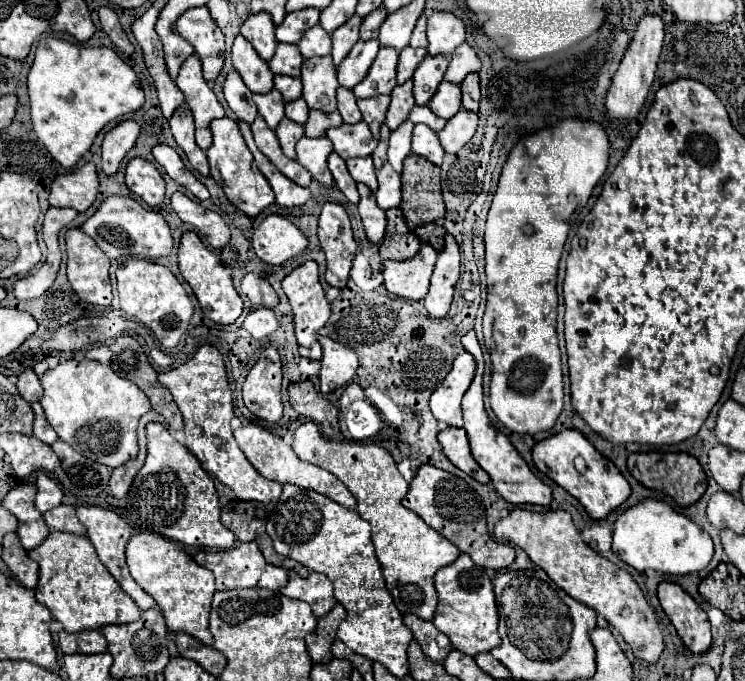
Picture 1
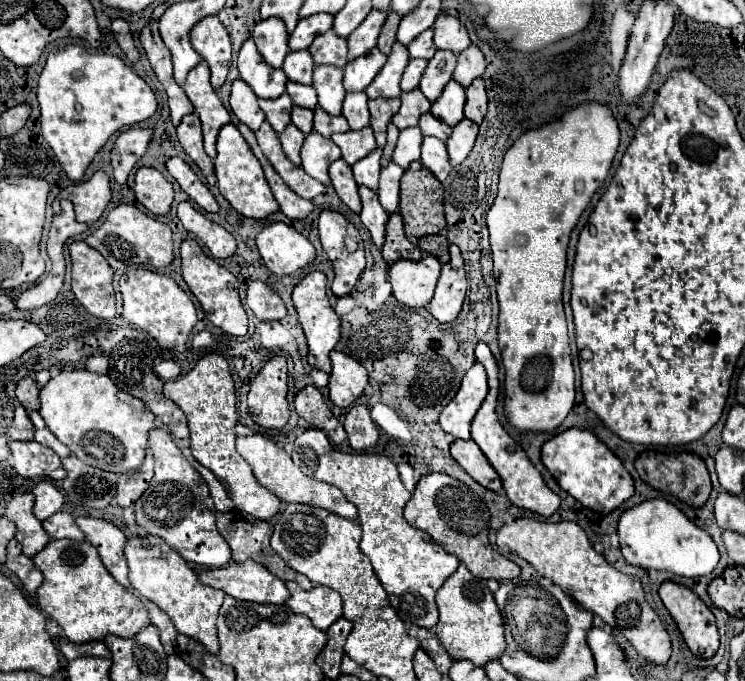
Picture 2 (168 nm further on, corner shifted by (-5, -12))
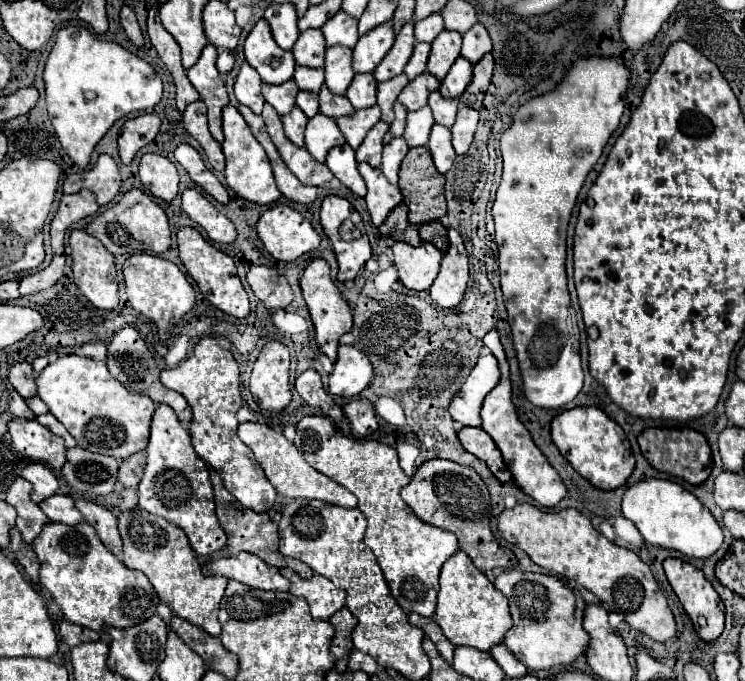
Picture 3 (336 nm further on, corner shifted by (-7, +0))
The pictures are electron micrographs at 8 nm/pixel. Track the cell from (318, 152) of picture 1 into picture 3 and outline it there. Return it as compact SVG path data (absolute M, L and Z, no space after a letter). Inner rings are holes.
M316 114L314 118L308 120L306 126L306 150L318 160L324 162L326 154L334 148L334 146L342 146L346 140L342 136L342 132L338 130L336 122L330 122L328 116Z

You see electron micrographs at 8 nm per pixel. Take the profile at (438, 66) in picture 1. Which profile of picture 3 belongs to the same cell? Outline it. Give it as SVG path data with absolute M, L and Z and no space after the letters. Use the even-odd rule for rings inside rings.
M440 32L438 38L432 42L432 52L428 58L428 72L442 80L450 66L456 62L460 56L460 46L462 46L462 36L458 32Z

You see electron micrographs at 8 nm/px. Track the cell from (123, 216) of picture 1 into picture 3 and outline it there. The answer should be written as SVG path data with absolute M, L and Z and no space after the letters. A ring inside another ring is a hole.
M132 188L126 192L120 202L116 202L112 208L102 212L98 218L94 218L88 226L86 232L98 238L114 256L120 254L162 254L170 248L170 224L166 212L142 190Z

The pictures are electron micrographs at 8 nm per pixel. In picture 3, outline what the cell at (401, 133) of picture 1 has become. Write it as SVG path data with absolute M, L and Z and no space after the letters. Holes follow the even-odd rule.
M428 106L416 110L416 112L408 112L408 118L406 118L406 130L404 130L404 140L410 148L414 146L426 146L428 142L428 134L430 134L430 128L434 124L434 118L432 118L432 112Z

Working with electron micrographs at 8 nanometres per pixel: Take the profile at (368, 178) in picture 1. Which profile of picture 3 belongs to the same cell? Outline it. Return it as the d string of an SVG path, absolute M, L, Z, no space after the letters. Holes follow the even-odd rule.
M378 122L368 136L364 138L364 142L360 144L360 148L356 150L356 160L358 162L368 162L372 168L380 168L380 156L382 156L382 140L384 134L388 132L388 126Z

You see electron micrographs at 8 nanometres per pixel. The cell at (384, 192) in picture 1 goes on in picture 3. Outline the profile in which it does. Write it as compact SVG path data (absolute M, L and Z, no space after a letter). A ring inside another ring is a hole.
M392 138L390 144L384 146L380 170L384 172L388 182L394 186L398 184L398 170L400 170L400 164L402 164L406 152L408 152L408 146L406 146L404 138Z

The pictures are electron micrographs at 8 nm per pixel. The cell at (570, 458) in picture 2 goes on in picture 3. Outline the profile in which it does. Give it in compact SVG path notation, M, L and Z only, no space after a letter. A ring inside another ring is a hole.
M578 406L560 412L552 420L550 436L560 454L572 464L572 468L600 490L620 488L634 472L634 456L624 430L614 420L610 420L600 408Z

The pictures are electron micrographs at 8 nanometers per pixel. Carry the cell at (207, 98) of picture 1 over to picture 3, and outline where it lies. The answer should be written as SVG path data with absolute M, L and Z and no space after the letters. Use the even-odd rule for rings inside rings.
M206 46L200 54L200 60L188 70L188 80L198 90L200 100L208 108L208 126L216 142L222 142L222 108L228 104L226 86L216 70L216 48Z

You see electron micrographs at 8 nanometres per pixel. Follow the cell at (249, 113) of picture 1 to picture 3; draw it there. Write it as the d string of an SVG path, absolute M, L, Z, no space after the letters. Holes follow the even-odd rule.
M244 62L238 72L238 78L234 82L234 94L236 94L238 102L252 108L254 114L260 114L262 106L264 106L260 86L262 86L262 80L260 80L258 72L250 64Z

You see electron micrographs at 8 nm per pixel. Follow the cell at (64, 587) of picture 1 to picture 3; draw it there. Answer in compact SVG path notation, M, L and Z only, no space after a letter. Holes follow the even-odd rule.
M46 524L44 530L38 534L38 538L34 540L34 552L42 564L40 570L40 584L52 594L54 602L60 606L60 610L64 612L66 620L78 626L86 626L90 630L100 630L104 624L110 626L134 626L140 624L142 620L150 618L156 614L156 606L160 602L160 598L156 596L152 584L148 582L148 578L142 572L130 570L126 568L98 538L96 530L88 524L76 524L76 526L68 526L68 524Z

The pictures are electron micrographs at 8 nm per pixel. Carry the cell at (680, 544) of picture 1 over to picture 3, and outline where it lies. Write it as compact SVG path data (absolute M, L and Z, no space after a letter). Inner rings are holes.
M648 478L630 486L622 498L622 514L634 522L648 544L676 550L688 558L710 558L722 546L722 530L710 510L692 492L670 480Z

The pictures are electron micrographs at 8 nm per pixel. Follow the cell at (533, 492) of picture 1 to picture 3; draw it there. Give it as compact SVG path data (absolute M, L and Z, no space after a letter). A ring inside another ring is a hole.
M490 330L486 336L484 336L484 346L496 356L498 360L498 366L500 366L500 382L498 386L484 398L484 404L482 404L482 430L490 434L490 438L494 440L494 444L498 446L498 450L502 452L502 458L508 466L508 470L512 472L512 478L516 482L516 486L532 496L540 506L546 506L546 508L552 508L556 506L564 494L566 494L566 486L562 484L558 472L548 464L548 460L544 458L544 454L538 450L538 446L532 442L530 438L530 432L524 428L524 424L518 420L516 416L516 408L512 404L512 386L510 386L510 372L508 372L508 362L506 362L506 356L504 356L504 348L500 344L500 338L498 338L498 332L496 330Z

